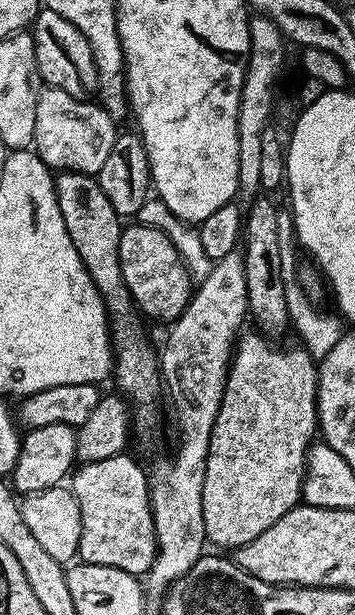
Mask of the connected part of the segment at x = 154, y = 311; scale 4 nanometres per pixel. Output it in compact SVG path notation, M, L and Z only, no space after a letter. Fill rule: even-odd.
M127 225L120 236L120 272L124 276L124 284L134 298L135 307L147 319L150 317L158 322L173 324L190 303L190 269L164 232L160 232L155 226L133 225Z

